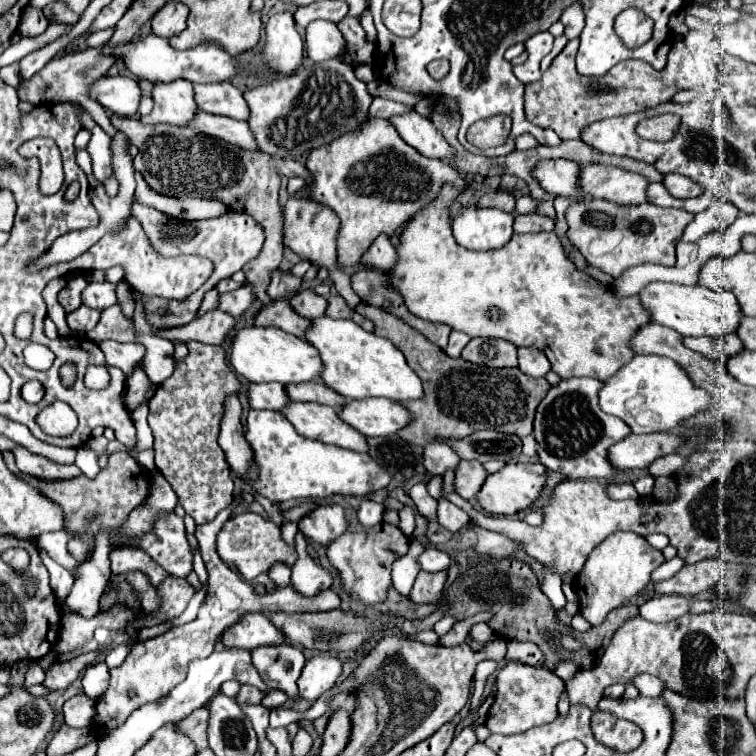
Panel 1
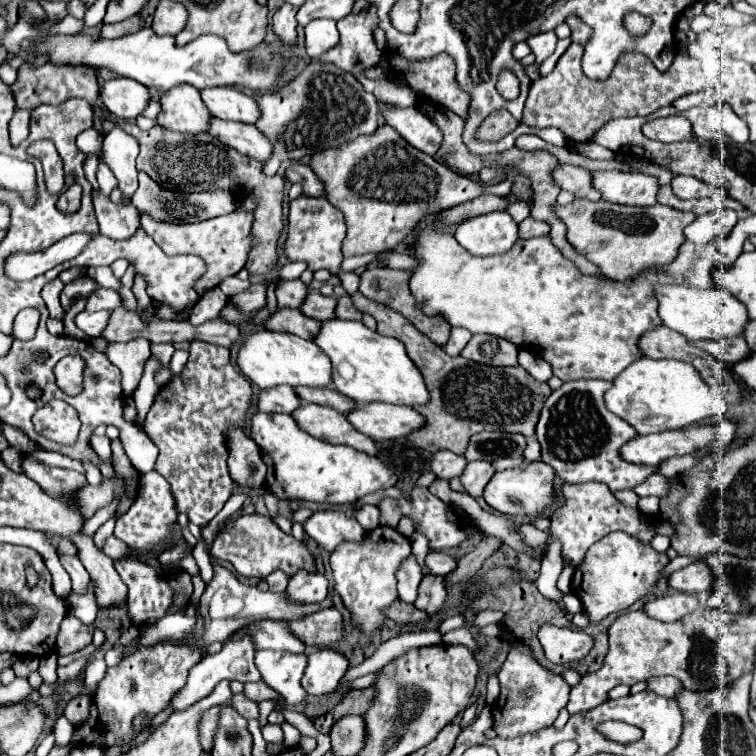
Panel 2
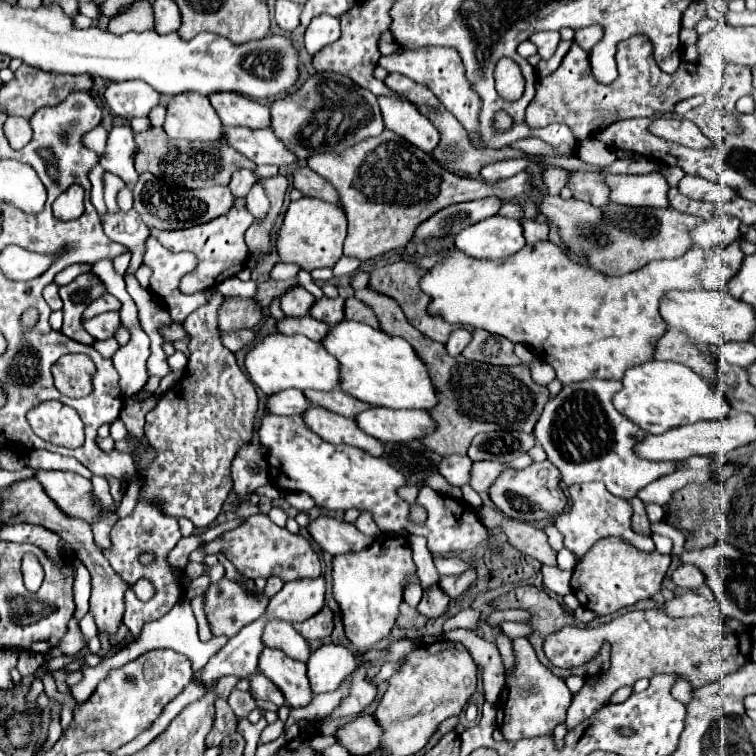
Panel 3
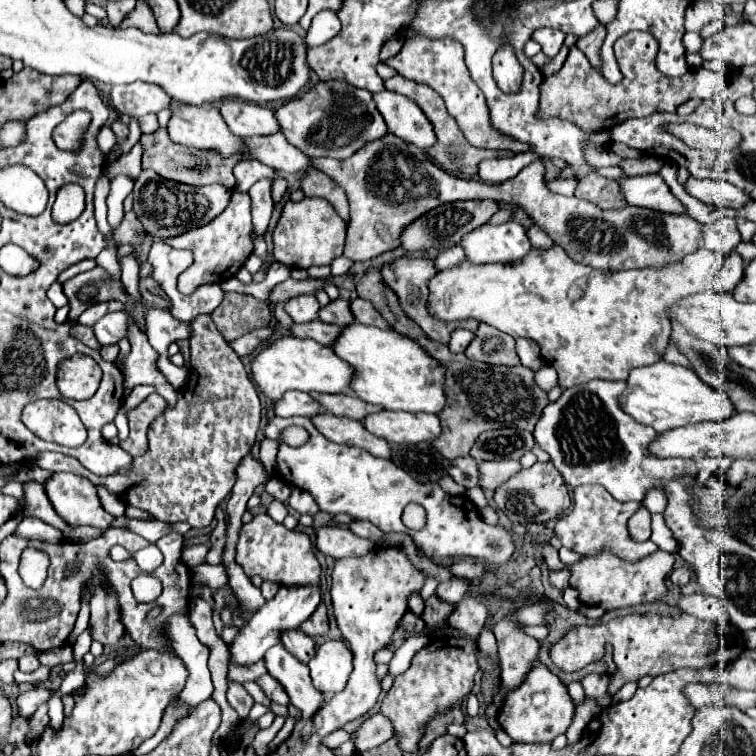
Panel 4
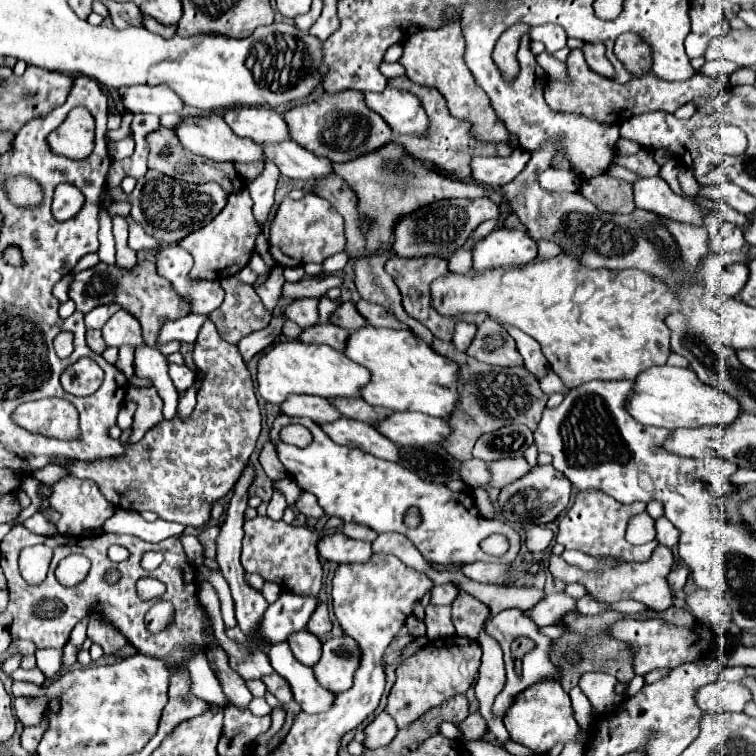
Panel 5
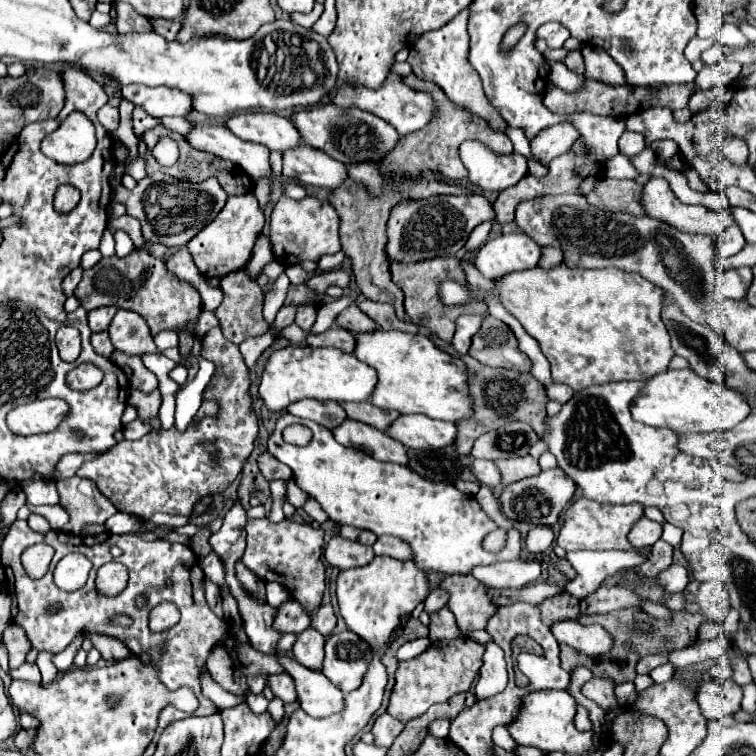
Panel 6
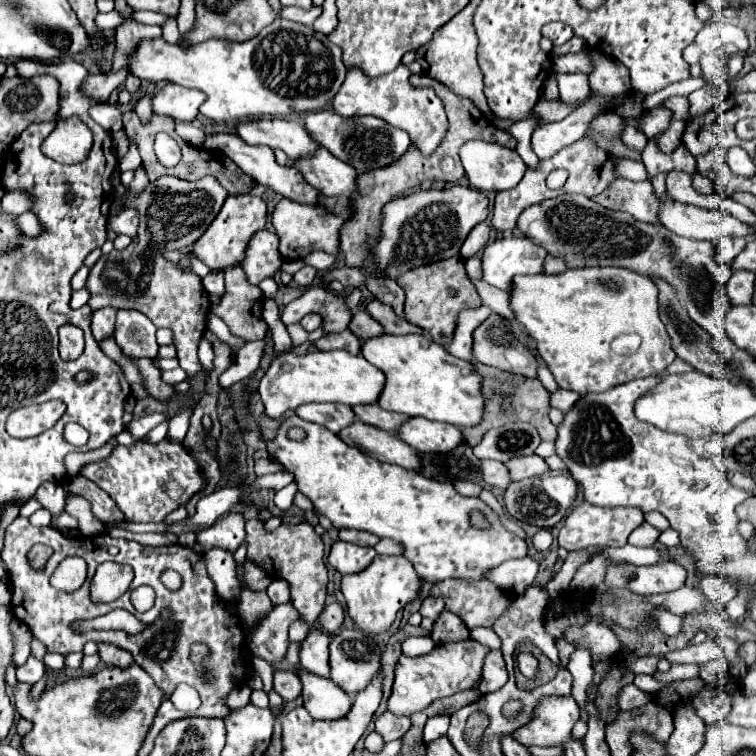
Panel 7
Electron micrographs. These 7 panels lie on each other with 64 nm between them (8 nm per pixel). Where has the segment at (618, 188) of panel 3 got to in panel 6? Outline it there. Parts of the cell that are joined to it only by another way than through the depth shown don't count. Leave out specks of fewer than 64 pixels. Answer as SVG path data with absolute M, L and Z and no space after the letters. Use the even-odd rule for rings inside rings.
M650 178L644 184L644 192L640 196L640 204L644 204L644 212L652 218L658 218L682 232L690 232L690 234L710 234L712 238L720 236L724 232L726 226L730 226L734 220L728 216L728 212L712 212L706 210L704 206L690 206L690 204L682 204L676 194L670 190L668 180L664 178Z

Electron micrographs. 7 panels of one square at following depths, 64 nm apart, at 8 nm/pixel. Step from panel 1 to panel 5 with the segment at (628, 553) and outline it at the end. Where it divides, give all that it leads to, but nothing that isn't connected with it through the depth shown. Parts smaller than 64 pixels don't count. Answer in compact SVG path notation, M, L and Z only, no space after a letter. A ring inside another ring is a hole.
M658 546L652 552L650 560L646 560L646 562L634 562L634 564L624 562L624 564L614 564L602 572L594 572L594 570L588 572L588 570L582 570L580 566L572 566L572 564L564 562L562 556L552 554L548 568L554 578L564 580L566 584L572 584L572 582L582 584L586 588L586 594L596 598L598 602L604 600L606 604L614 604L620 600L636 600L636 602L646 604L652 610L662 612L672 606L672 590L668 588L668 580L666 580L668 572L670 572L670 556L672 556L670 548Z

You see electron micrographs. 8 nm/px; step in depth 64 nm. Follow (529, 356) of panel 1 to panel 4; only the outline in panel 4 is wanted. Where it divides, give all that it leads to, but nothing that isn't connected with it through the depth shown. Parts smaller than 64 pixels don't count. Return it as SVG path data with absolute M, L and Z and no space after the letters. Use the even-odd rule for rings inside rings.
M544 364L542 368L538 368L538 370L534 372L534 380L536 380L536 384L538 384L540 388L544 388L546 392L548 392L552 386L558 384L558 376L556 376L556 372L552 370L552 366L548 366L548 364Z

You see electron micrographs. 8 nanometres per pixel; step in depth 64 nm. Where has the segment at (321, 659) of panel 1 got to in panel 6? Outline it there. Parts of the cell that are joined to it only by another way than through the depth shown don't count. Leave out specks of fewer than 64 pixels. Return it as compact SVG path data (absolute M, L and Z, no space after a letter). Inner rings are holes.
M350 630L332 634L326 640L326 658L322 664L322 674L336 688L348 694L360 686L370 656L370 646L358 636L354 636Z

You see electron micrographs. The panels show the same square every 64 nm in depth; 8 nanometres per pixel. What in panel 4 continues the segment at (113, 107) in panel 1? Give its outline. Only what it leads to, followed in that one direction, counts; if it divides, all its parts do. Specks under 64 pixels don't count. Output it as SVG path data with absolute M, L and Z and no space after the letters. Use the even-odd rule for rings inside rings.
M132 82L116 86L110 90L110 102L116 112L128 114L130 118L142 118L146 114L156 114L162 108L170 106L170 96L148 82Z

